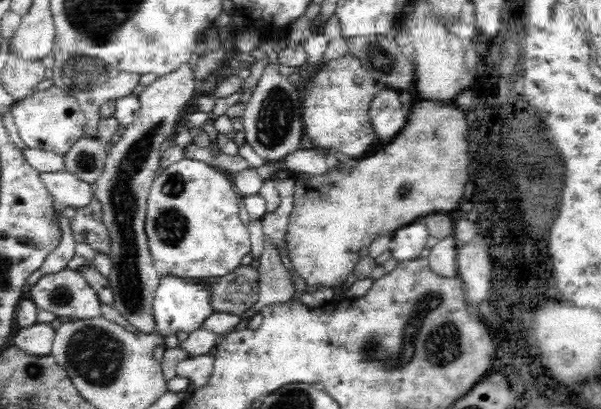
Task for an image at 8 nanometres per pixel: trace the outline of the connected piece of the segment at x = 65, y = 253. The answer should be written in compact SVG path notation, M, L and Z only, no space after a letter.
M62 210L61 218L59 219L59 228L61 230L61 241L59 245L55 246L55 249L43 259L40 270L42 274L56 273L60 270L67 268L67 264L74 257L75 241L72 237L72 231L70 227L70 219L64 216Z

